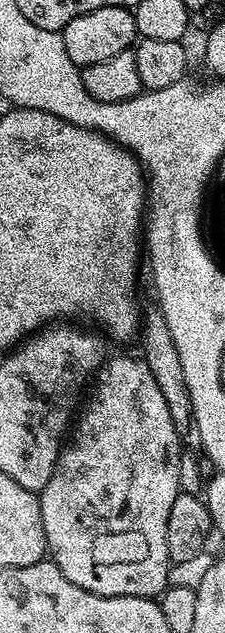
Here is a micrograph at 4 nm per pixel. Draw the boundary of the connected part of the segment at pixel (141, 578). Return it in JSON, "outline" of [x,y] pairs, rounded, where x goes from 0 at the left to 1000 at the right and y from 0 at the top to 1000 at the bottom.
{"outline":[[[596,562],[471,567],[431,583],[404,607],[413,627],[360,665],[356,657],[338,665],[316,694],[276,706],[253,735],[209,768],[173,779],[173,788],[213,877],[333,926],[444,942],[698,945],[747,924],[760,889],[742,869],[742,825],[760,799],[804,777],[796,733],[813,703],[787,689],[778,667],[760,667],[707,603],[689,603],[640,567]]]}

